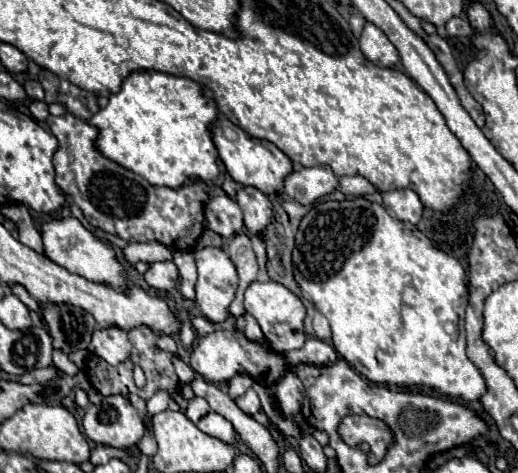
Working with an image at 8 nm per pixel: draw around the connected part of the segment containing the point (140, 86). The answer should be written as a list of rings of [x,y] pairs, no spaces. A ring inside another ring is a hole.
[[[150,70],[150,72],[130,72],[122,82],[120,92],[112,94],[106,108],[98,110],[88,122],[98,128],[96,150],[100,150],[100,154],[104,154],[108,160],[132,170],[134,174],[140,174],[154,186],[178,188],[190,178],[200,178],[206,182],[218,176],[216,166],[218,152],[210,136],[210,124],[216,120],[216,116],[218,116],[216,102],[204,96],[202,86],[198,82]]]

